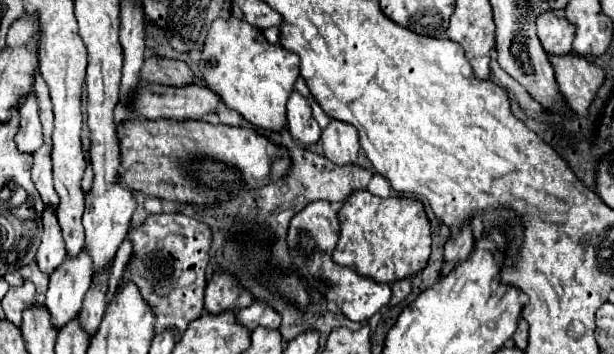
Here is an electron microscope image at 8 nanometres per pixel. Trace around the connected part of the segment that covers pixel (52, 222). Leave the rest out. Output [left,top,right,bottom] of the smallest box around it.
[36,209,66,275]

